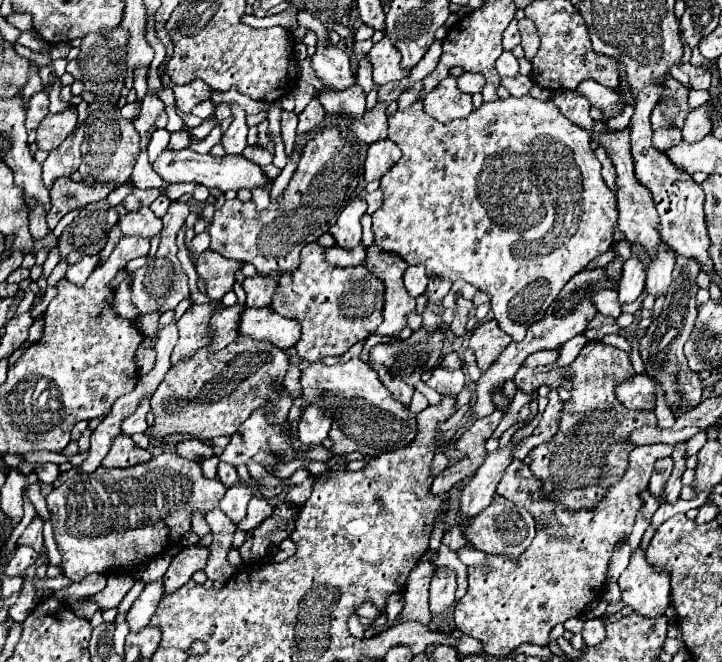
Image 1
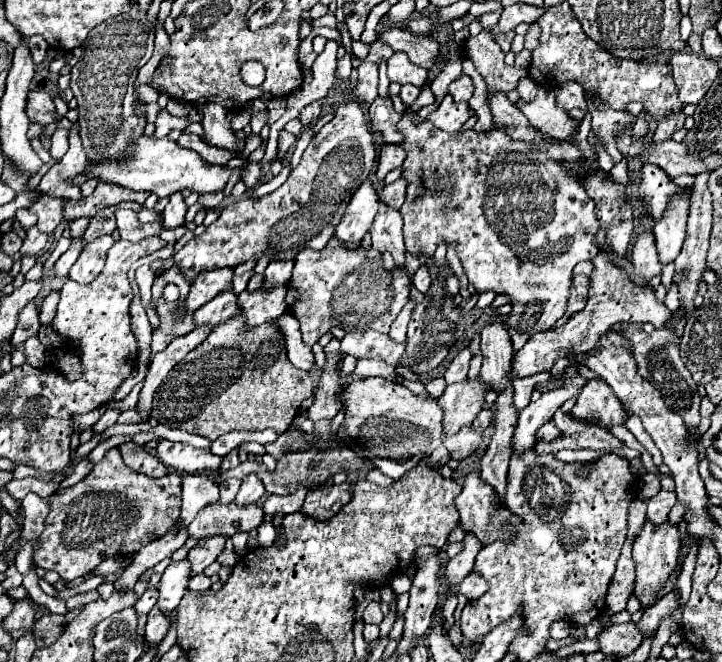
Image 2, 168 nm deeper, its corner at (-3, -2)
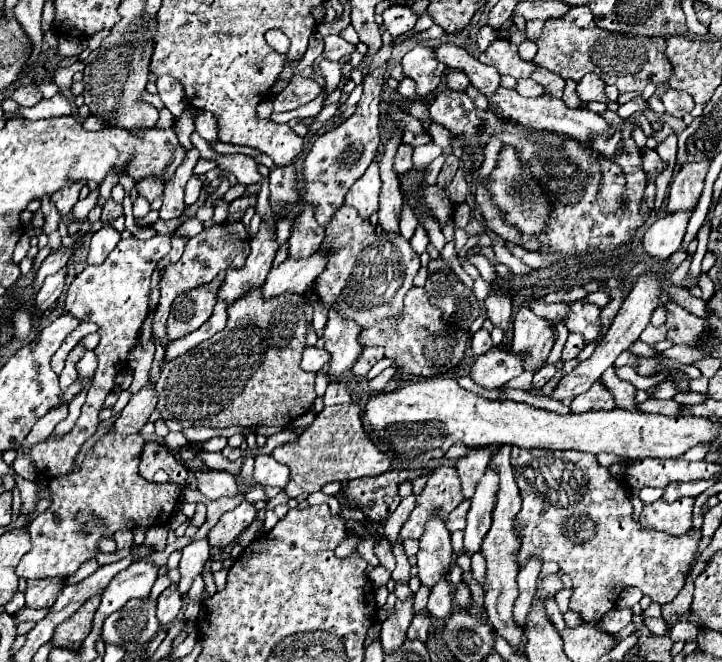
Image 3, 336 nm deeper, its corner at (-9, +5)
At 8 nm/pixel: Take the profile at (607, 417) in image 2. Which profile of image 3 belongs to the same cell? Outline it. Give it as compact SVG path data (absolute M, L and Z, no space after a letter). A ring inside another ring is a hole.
M596 382L588 392L576 396L570 404L570 410L574 414L588 412L588 410L610 410L610 408L614 408L614 400L600 382Z

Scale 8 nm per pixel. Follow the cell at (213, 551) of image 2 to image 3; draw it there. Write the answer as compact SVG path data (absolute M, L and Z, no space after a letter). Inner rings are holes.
M242 502L238 504L232 512L226 512L220 522L210 530L208 534L208 540L210 540L210 546L218 546L218 548L224 548L228 544L232 544L238 534L248 528L256 518L256 508L252 502Z

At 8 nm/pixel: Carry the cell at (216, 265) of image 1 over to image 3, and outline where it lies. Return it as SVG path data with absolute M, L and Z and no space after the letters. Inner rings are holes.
M216 276L214 282L194 288L186 294L180 294L170 310L168 318L168 338L178 340L184 338L184 334L190 334L198 330L212 314L212 308L216 304L216 290L220 290L224 282L224 276Z

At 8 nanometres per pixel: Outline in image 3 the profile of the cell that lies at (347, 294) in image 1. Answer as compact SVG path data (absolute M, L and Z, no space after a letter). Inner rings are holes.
M344 204L328 222L326 240L318 252L324 252L330 244L336 246L336 252L330 254L326 270L316 278L324 310L328 312L336 304L340 316L352 318L362 328L370 328L382 318L396 318L420 268L420 256L410 248L408 240L402 234L378 234L370 220L360 218L356 210Z

